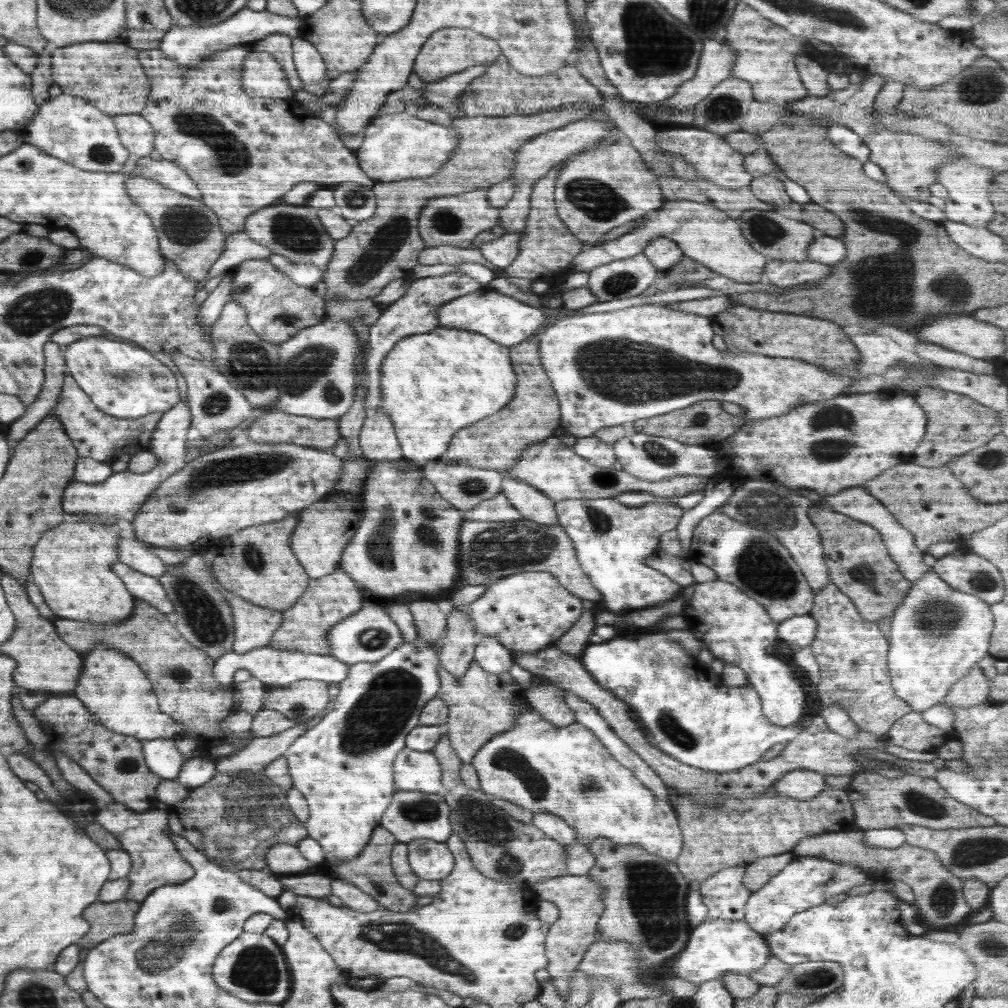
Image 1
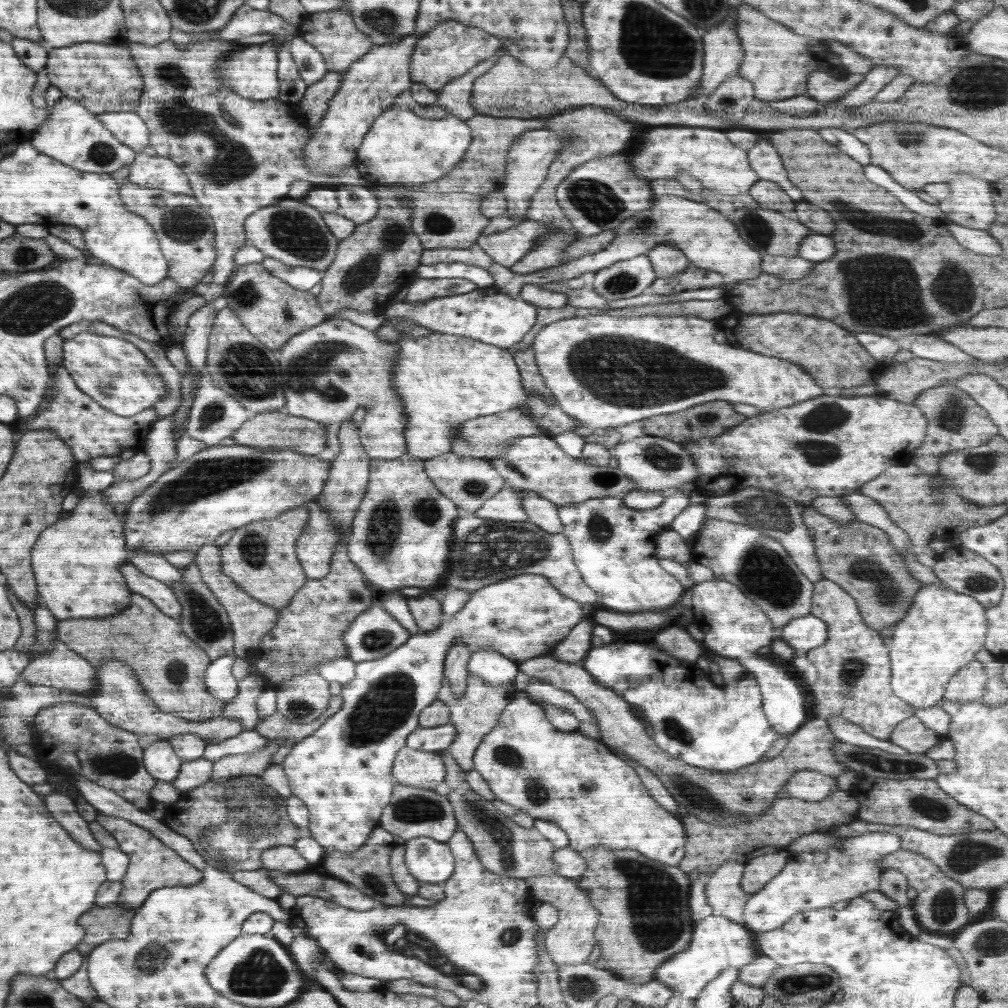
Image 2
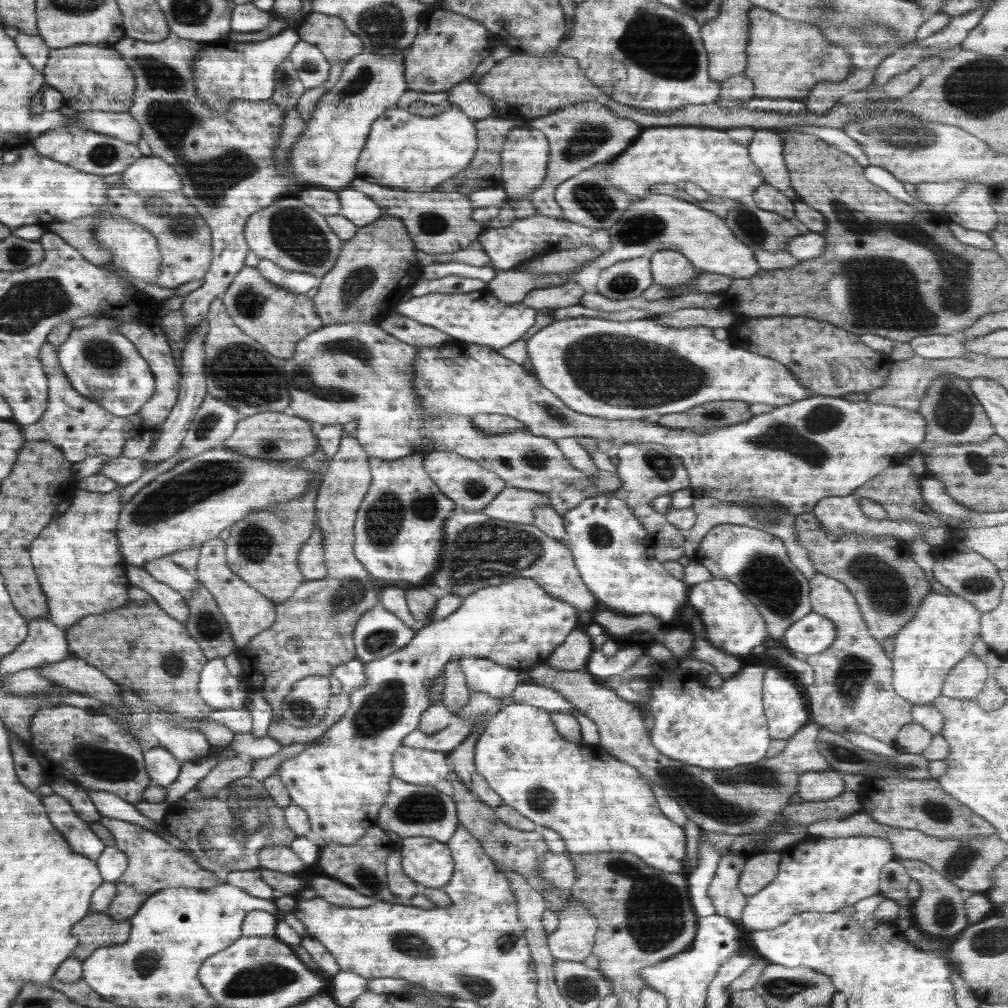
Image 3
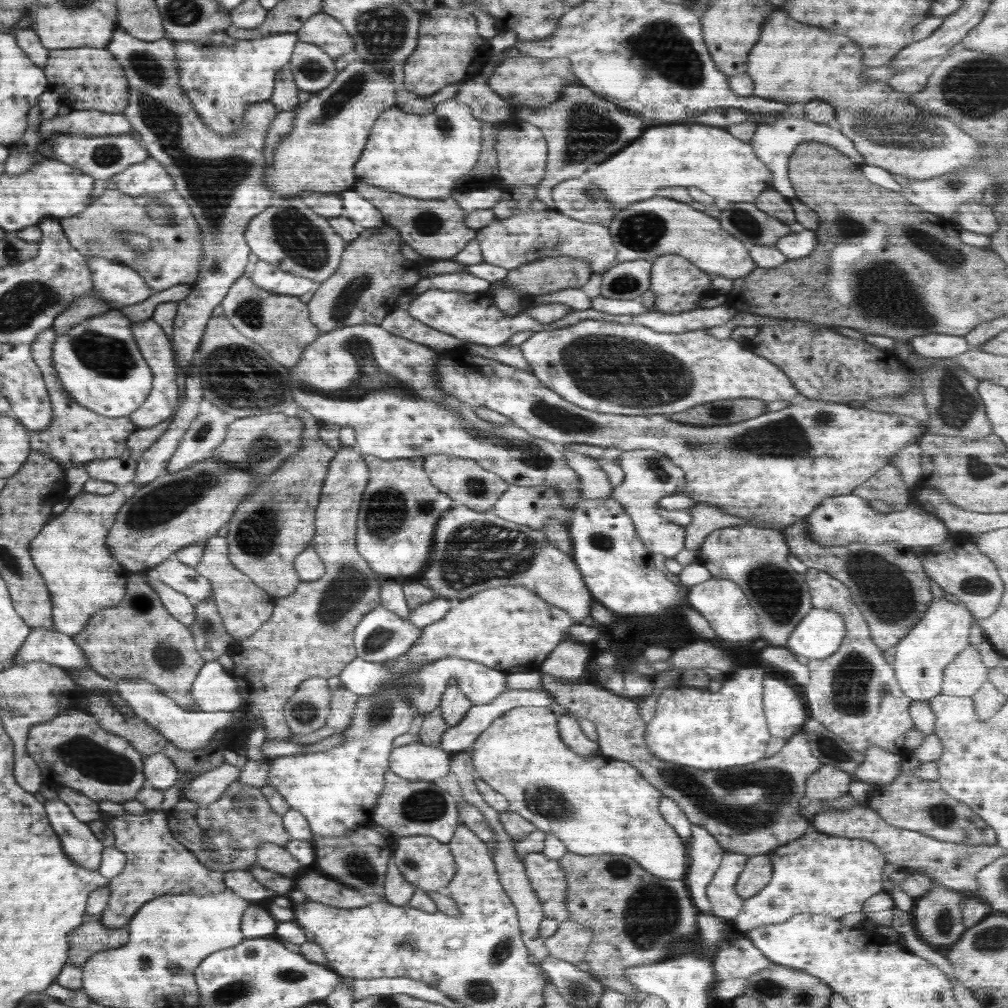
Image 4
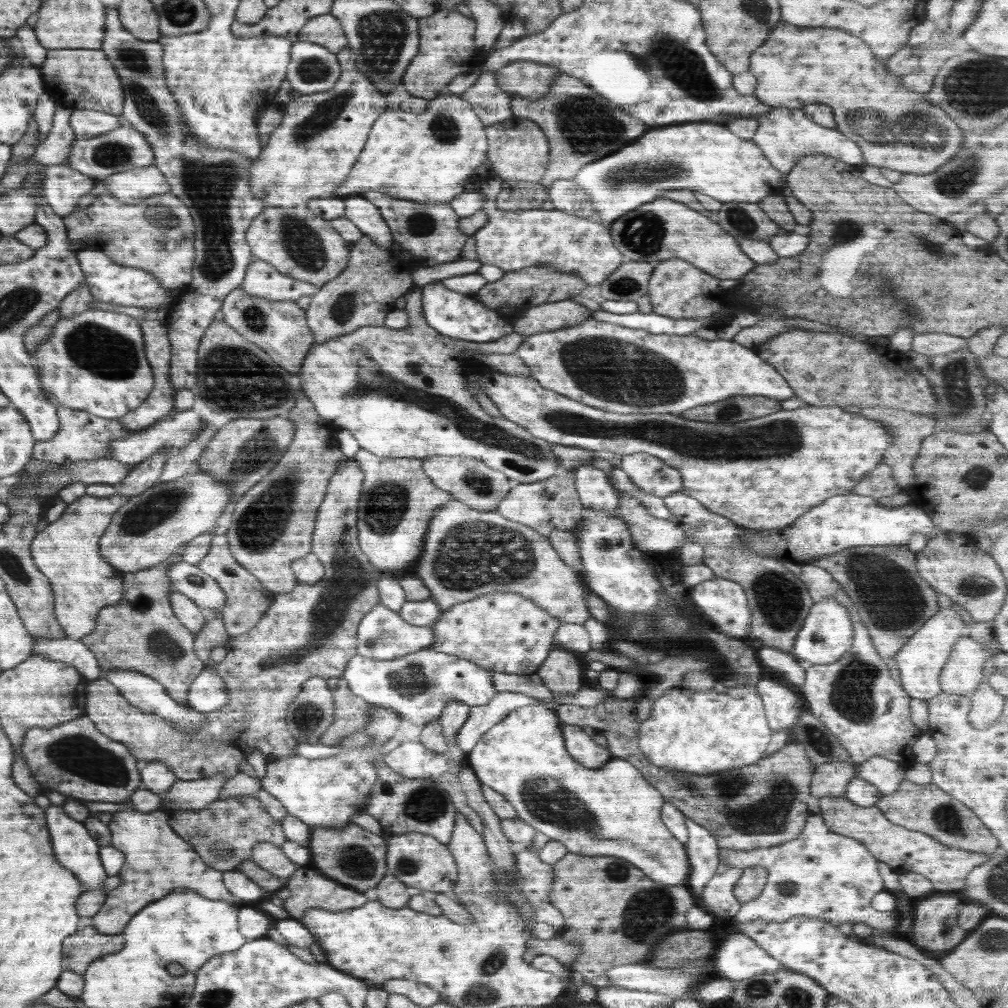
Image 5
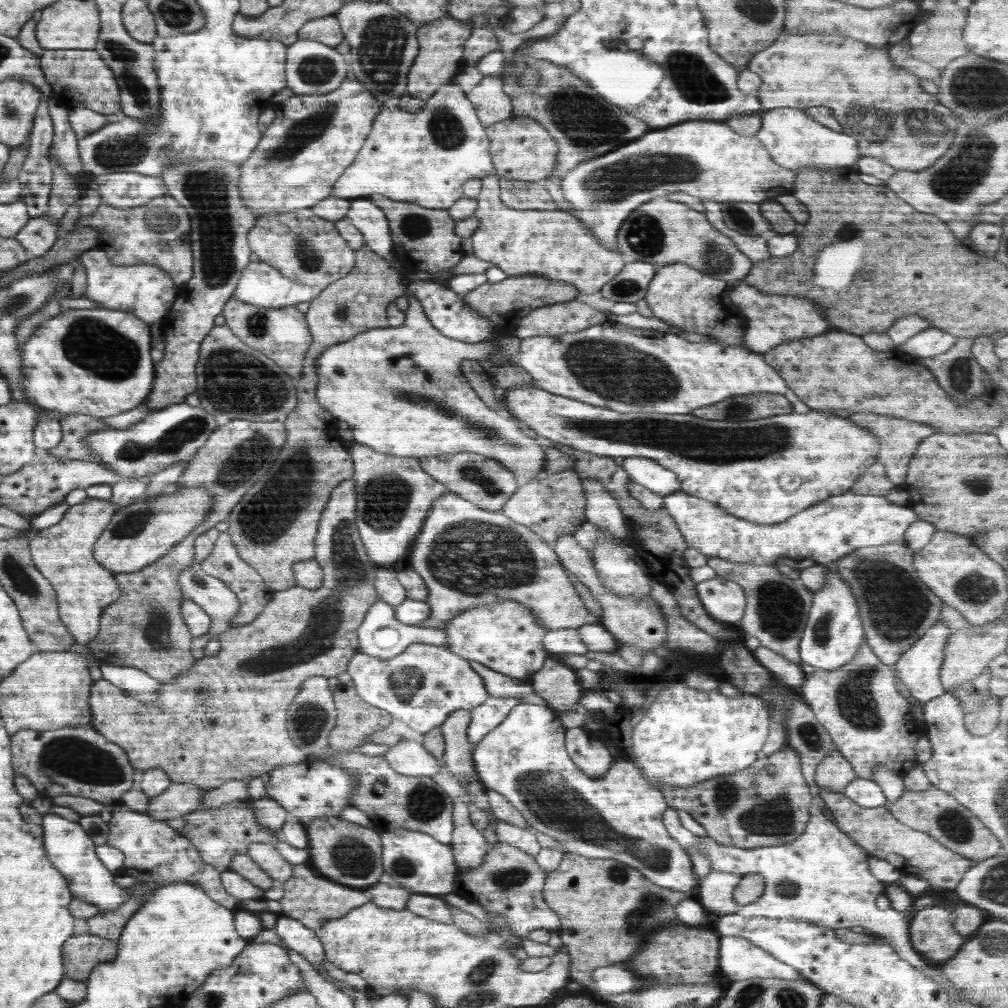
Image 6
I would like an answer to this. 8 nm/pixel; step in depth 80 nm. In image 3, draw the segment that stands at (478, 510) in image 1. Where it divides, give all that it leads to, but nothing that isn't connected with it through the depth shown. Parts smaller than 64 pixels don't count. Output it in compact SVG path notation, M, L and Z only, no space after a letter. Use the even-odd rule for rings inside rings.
M504 487L496 496L495 499L486 505L481 511L492 518L500 519L506 522L518 524L532 524L534 520L533 508L540 503L548 503L549 498L541 492L535 490L522 490L514 487Z

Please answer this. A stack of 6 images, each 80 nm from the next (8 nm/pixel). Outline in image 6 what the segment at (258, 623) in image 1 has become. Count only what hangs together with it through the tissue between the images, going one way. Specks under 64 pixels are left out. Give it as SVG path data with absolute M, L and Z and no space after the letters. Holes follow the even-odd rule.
M224 531L218 535L214 543L213 551L200 562L202 570L210 576L219 578L226 584L226 586L236 594L239 602L239 607L235 617L226 624L224 628L236 628L237 626L246 626L250 624L261 612L270 599L273 597L275 591L264 584L262 577L254 570L254 567L246 564L239 556L231 536Z

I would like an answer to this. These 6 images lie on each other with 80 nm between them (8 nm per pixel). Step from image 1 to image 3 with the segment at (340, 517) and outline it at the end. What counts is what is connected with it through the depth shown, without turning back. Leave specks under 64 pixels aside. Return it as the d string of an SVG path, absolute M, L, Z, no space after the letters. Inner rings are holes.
M315 524L312 534L297 554L299 569L306 581L319 581L327 575L324 560L323 530Z

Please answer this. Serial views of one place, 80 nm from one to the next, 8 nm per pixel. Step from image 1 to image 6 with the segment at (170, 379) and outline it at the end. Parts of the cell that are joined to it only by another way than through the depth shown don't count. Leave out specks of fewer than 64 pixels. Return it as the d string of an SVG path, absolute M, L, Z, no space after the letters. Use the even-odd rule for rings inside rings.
M104 307L64 309L58 316L54 316L54 318L43 322L24 344L20 344L20 352L23 360L23 389L27 394L28 402L39 405L44 409L64 414L80 413L99 419L106 418L107 416L116 416L116 414L132 410L139 404L146 402L146 398L152 392L153 381L156 380L156 366L153 364L150 349L150 329L148 323L143 319L139 319L135 314L121 310L106 309Z

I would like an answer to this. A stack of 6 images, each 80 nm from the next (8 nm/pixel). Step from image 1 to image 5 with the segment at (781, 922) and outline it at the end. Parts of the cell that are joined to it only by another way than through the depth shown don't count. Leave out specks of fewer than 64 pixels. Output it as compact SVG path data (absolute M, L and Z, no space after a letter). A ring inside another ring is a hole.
M810 813L802 832L790 842L756 850L732 850L719 847L719 862L744 870L749 866L761 866L768 871L767 883L762 892L753 901L741 905L739 913L734 917L737 922L766 920L784 922L790 918L806 916L820 918L836 926L844 922L863 922L871 926L875 933L887 934L896 938L904 938L897 930L898 915L894 912L877 911L870 906L872 897L886 890L882 877L878 873L877 858L861 842L848 838L843 834L832 832L827 828L820 814Z

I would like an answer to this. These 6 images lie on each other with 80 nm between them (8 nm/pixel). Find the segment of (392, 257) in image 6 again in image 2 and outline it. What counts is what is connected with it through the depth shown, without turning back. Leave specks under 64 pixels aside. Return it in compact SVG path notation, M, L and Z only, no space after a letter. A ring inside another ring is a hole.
M340 186L336 190L338 194L339 215L346 216L357 226L364 224L376 217L379 205L372 192L368 192L364 186Z

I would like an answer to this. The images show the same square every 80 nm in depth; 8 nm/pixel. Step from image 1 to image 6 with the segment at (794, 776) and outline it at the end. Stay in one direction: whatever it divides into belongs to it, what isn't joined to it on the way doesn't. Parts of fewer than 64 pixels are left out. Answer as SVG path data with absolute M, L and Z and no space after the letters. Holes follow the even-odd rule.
M835 750L830 756L827 756L820 764L818 764L817 770L815 772L814 783L818 788L817 793L820 791L820 788L829 788L834 792L843 792L845 786L853 782L857 778L853 767L850 762L846 760L841 754L840 751Z

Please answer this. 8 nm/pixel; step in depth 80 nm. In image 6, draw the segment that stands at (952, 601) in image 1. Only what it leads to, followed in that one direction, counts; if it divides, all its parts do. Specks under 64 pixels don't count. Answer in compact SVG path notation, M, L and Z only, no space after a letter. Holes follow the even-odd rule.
M940 618L922 638L918 639L917 644L910 650L906 650L906 653L902 654L898 662L893 665L895 674L900 679L900 688L912 694L912 697L922 704L942 696L945 692L940 683L940 670L944 661L944 648L947 640L950 639L951 632L952 630Z

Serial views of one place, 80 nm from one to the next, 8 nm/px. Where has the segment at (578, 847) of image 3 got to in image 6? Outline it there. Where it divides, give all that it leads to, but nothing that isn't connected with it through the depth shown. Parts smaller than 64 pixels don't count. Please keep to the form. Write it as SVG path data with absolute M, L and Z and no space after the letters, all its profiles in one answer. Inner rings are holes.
M518 704L514 707L506 719L504 719L494 730L491 730L480 740L480 742L473 747L473 763L480 778L480 782L485 788L495 790L500 794L503 794L517 809L518 812L526 819L526 822L530 827L535 828L538 833L548 835L550 838L558 841L559 843L566 845L566 852L574 853L583 857L588 858L609 858L614 859L632 868L635 868L638 872L641 872L650 882L653 882L655 885L661 886L662 888L680 890L686 892L688 896L697 897L698 886L700 882L697 881L693 871L693 865L691 858L687 853L686 849L679 844L678 841L675 841L674 838L670 836L670 833L666 830L665 824L662 820L662 815L664 811L669 807L663 794L658 790L654 785L648 784L642 774L636 770L634 762L629 758L624 758L618 756L614 759L613 763L610 766L610 770L606 772L604 778L590 778L575 766L574 761L570 758L570 755L567 753L565 747L565 732L566 728L563 727L561 719L558 714L550 708L544 706L537 706L536 704Z

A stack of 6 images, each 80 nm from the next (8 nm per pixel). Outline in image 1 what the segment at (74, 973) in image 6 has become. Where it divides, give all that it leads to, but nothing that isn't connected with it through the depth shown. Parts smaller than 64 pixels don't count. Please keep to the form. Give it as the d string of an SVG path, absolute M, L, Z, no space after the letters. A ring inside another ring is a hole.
M128 899L93 902L84 912L84 918L90 922L91 929L76 944L79 948L90 950L112 936L132 932L140 905L141 903Z

